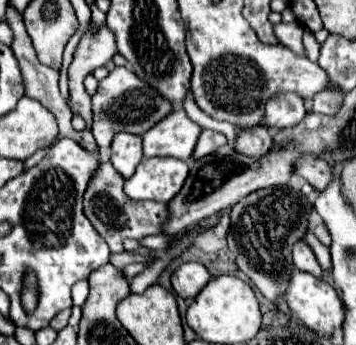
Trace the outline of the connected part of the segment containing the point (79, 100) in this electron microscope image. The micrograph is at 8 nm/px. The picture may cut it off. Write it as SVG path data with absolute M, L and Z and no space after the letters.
M90 21L78 43L74 61L68 67L70 109L72 109L72 113L80 113L84 117L86 129L90 129L90 119L94 115L92 115L92 107L90 107L90 97L84 89L84 79L94 69L112 61L112 57L116 53L118 53L118 47L114 47L114 33L110 33L110 27L106 27L106 25L96 27L94 21Z

